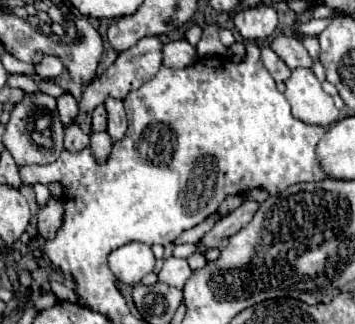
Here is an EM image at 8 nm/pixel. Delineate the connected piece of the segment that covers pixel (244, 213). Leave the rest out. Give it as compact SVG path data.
M245 199L233 213L219 219L215 223L215 227L199 241L199 245L197 245L199 253L205 253L205 249L209 249L209 247L217 247L221 239L235 235L241 227L245 227L253 219L257 209L259 209L259 203L255 203L251 199Z

